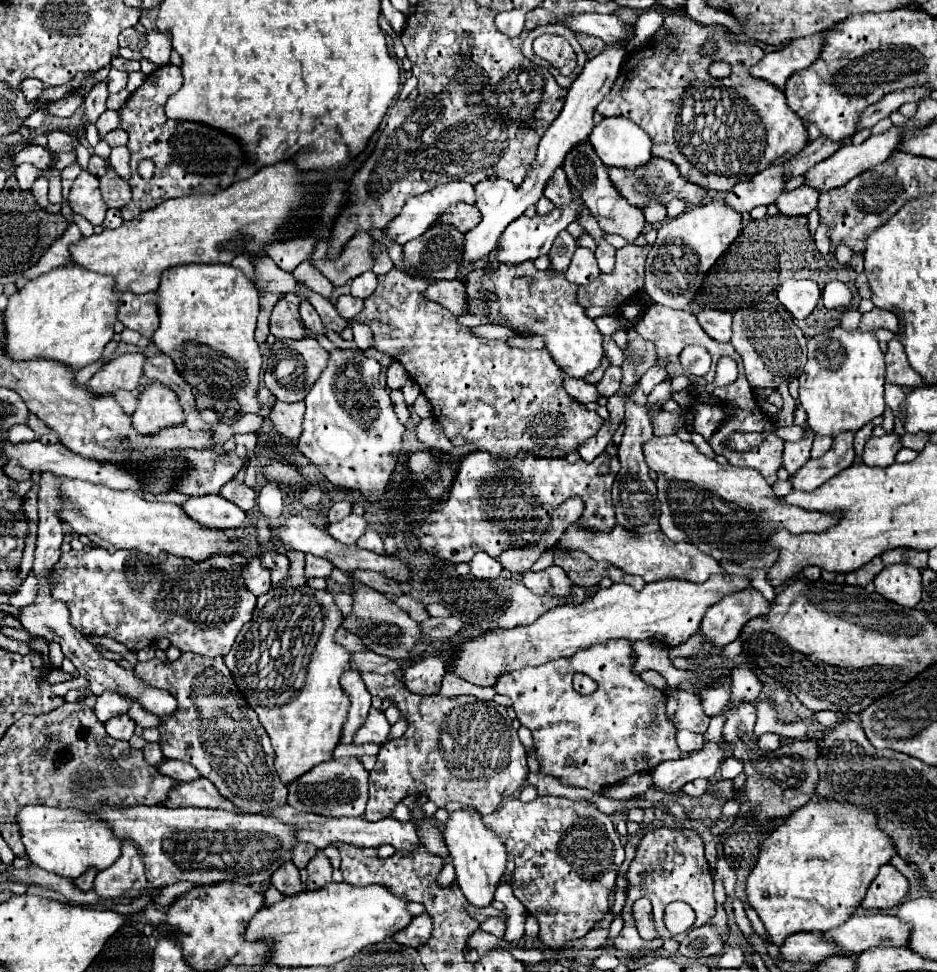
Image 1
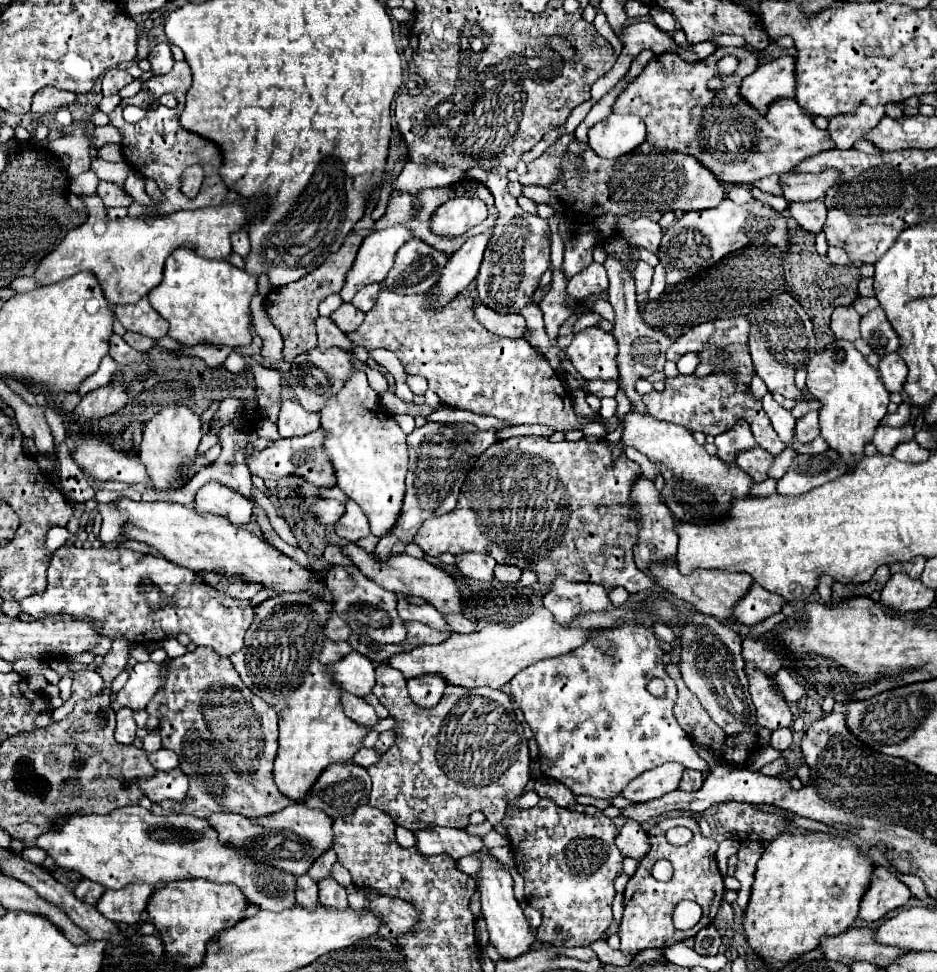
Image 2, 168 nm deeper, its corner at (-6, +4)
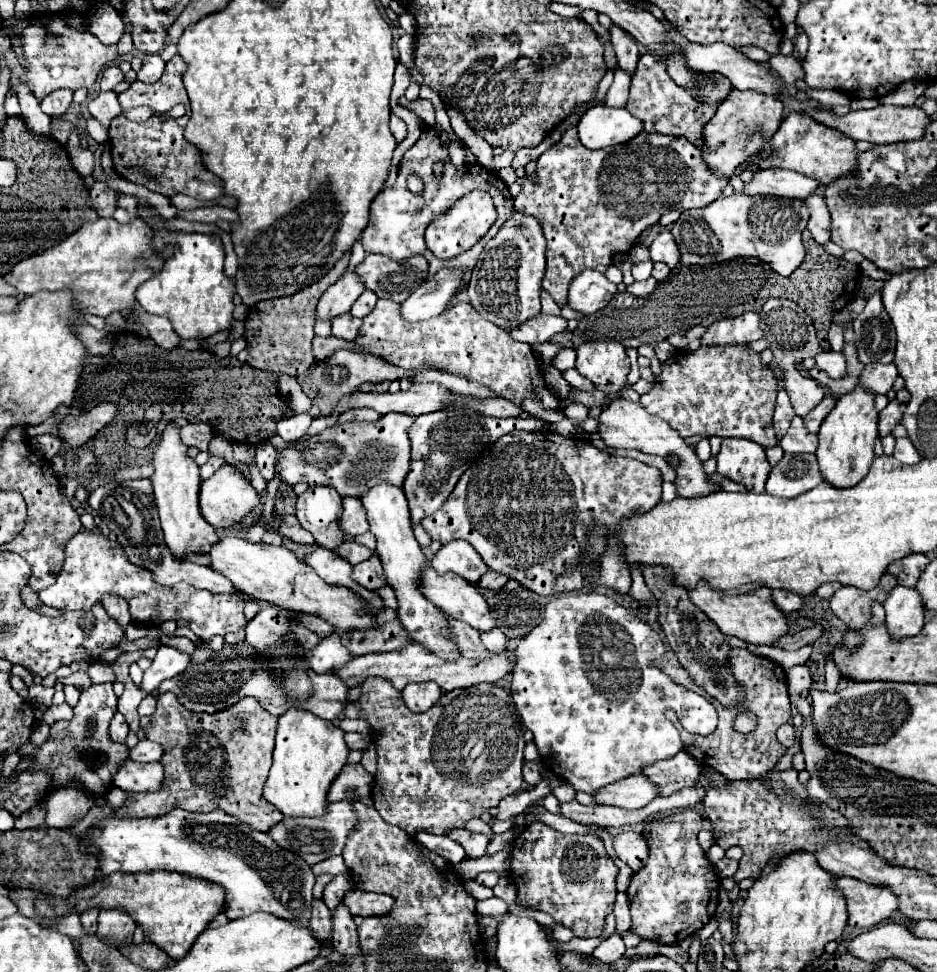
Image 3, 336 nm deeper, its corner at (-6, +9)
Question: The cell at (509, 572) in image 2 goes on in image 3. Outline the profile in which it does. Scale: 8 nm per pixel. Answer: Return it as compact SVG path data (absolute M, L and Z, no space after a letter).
M488 570L482 578L480 578L480 586L484 588L492 588L492 590L500 590L504 584L508 582L508 576L506 574L500 574L500 572L494 572L494 570Z

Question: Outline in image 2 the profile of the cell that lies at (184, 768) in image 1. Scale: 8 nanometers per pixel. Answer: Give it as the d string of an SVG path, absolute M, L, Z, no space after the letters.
M160 749L160 751L156 751L156 753L148 753L148 761L152 763L152 767L154 767L154 769L168 771L168 769L174 769L174 767L178 767L178 763L180 763L180 757L178 757L174 751Z

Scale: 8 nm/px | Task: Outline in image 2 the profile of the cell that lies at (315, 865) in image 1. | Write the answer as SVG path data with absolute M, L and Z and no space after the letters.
M332 877L320 881L318 889L320 889L320 903L324 907L348 907L346 889L340 887Z

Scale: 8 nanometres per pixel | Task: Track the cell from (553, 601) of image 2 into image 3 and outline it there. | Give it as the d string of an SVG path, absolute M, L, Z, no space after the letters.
M562 592L546 604L544 614L544 620L524 636L516 648L516 670L510 694L522 722L534 732L534 744L546 768L576 790L596 794L600 788L632 776L644 766L676 756L682 750L682 740L678 728L666 718L668 708L678 714L678 720L688 732L700 736L714 732L718 714L712 702L676 684L654 666L654 662L664 656L664 642L660 634L630 608L624 608L600 592Z

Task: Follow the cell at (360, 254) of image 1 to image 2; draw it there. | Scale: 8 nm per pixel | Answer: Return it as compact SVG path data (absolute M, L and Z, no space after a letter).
M350 233L340 247L338 253L332 253L318 269L308 273L304 279L290 283L288 287L278 287L276 291L270 291L264 297L264 311L270 317L272 325L282 333L284 337L284 359L288 363L294 363L296 355L310 351L316 347L316 317L318 317L318 305L332 293L338 293L346 281L346 271L352 267L358 247L362 243L360 235Z

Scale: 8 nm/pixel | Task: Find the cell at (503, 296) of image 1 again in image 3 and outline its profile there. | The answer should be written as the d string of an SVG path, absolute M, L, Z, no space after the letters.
M586 342L576 348L576 356L576 370L588 380L592 380L598 390L606 394L616 394L624 386L630 362L626 356L626 348L620 342Z

